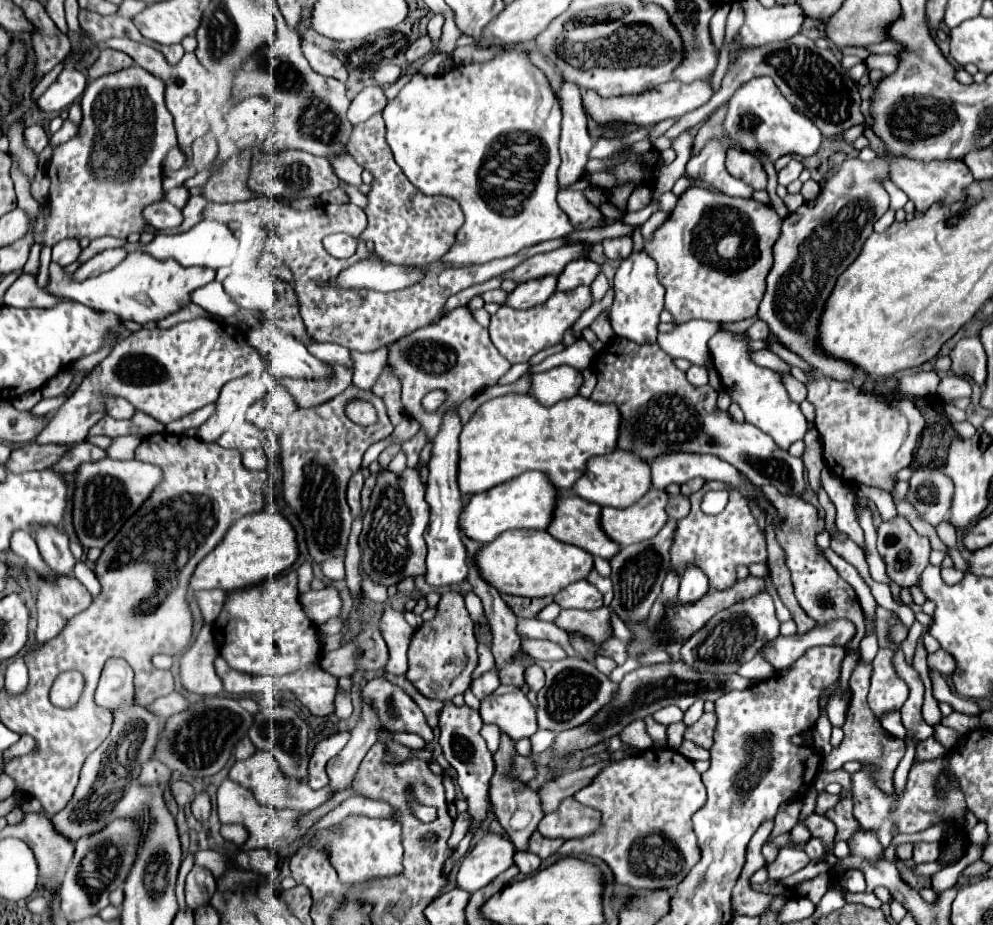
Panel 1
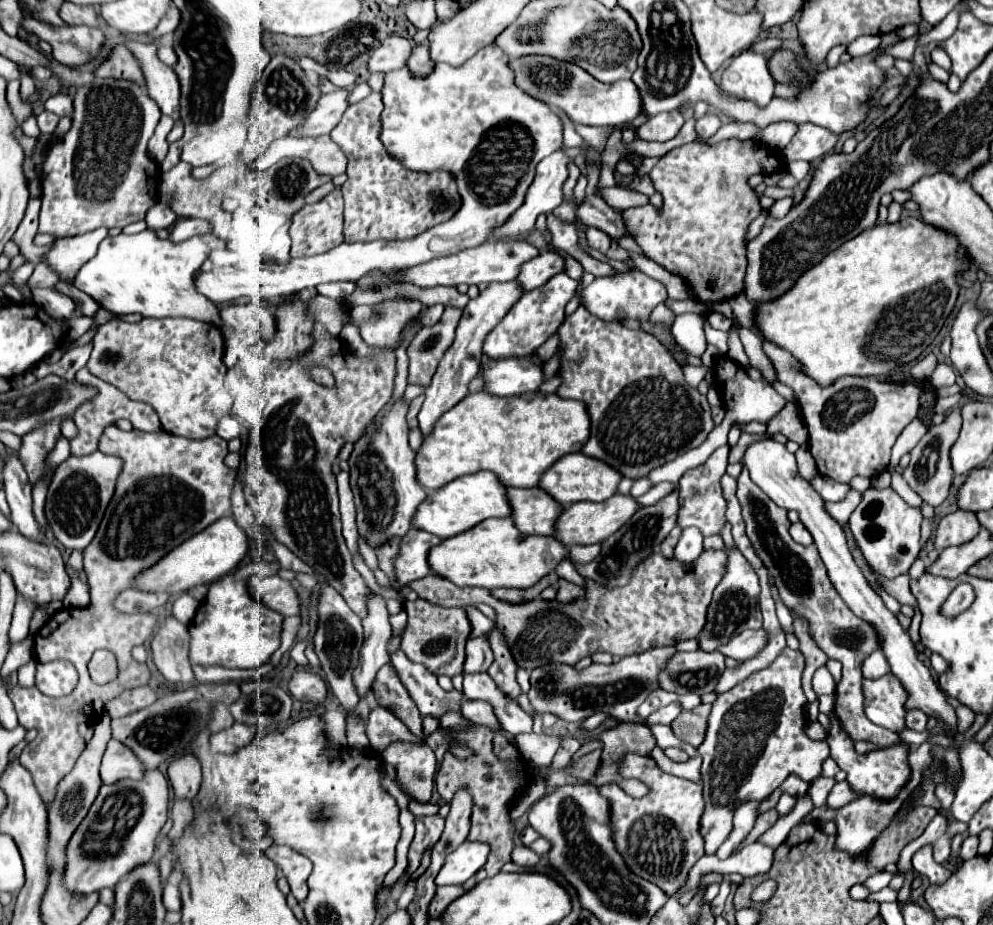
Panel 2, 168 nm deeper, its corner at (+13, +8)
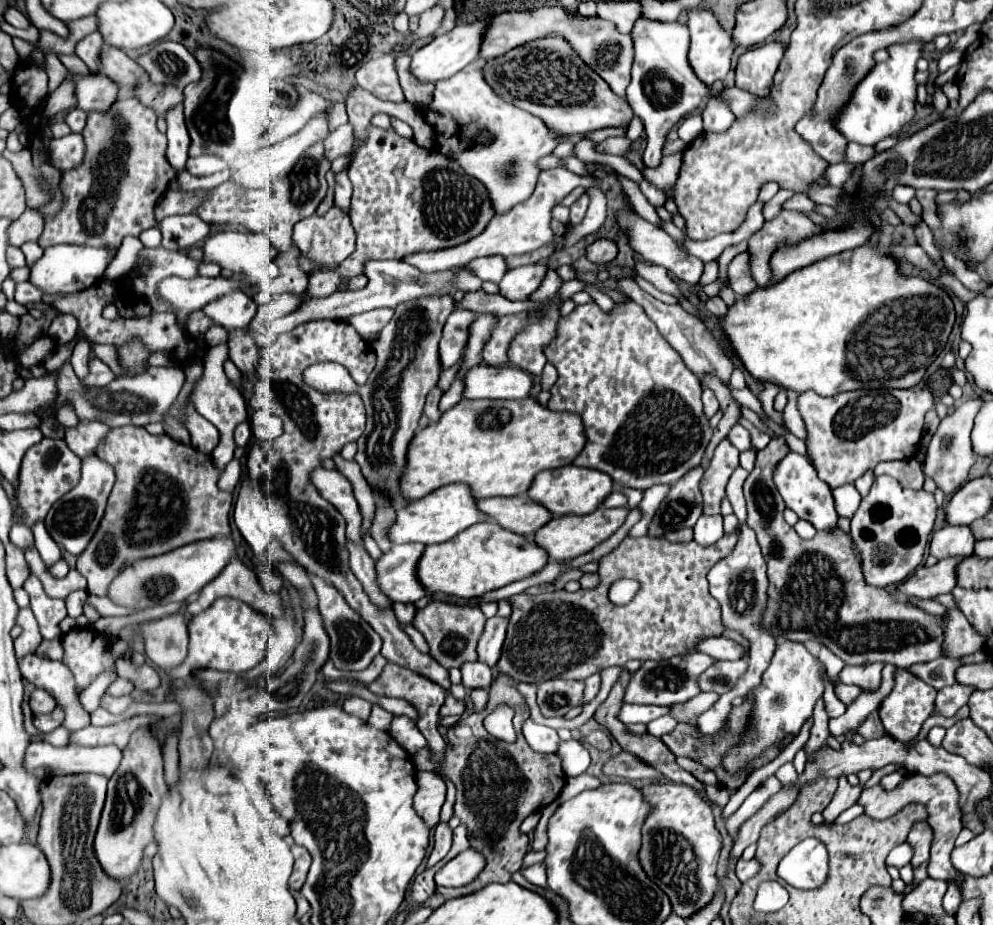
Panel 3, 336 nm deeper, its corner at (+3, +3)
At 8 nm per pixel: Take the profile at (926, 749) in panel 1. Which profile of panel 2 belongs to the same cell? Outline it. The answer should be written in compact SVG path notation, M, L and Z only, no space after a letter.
M911 709L909 713L907 713L907 717L905 717L905 721L907 721L907 727L909 729L913 729L913 731L925 731L927 727L927 715L921 711L921 709Z

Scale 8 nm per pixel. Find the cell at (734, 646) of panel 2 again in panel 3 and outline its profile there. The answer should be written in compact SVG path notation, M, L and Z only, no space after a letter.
M705 638L703 642L699 642L697 650L709 654L711 658L717 660L737 660L737 658L745 658L747 656L747 648L735 640L729 638Z

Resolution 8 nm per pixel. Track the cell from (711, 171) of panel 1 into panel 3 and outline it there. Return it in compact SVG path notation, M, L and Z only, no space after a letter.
M707 100L705 108L703 108L703 132L725 132L733 122L735 116L731 114L729 106L721 100Z

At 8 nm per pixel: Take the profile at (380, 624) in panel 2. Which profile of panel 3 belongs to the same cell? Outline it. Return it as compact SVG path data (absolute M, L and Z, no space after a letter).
M347 540L347 548L349 548L349 556L351 556L351 568L353 574L357 576L357 580L361 582L365 594L369 594L369 600L379 608L379 610L389 610L393 606L393 602L389 602L389 598L385 598L385 594L381 594L381 588L377 586L377 570L375 570L375 562L371 560L371 556L367 554L367 550L363 546L357 546L353 542Z

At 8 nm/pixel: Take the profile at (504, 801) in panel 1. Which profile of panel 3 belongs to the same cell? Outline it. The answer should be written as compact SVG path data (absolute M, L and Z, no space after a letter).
M477 688L477 690L471 690L471 700L473 700L473 706L475 706L475 712L481 712L481 710L485 710L485 706L487 706L487 700L489 700L489 696L487 696L487 690L481 690L481 688Z

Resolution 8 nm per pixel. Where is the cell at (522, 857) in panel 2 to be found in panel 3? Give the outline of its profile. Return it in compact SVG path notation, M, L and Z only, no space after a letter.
M533 864L533 866L527 866L523 870L523 876L535 884L535 886L541 886L545 888L547 886L547 874L545 874L545 864Z

